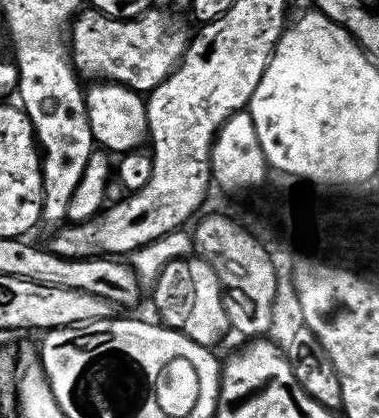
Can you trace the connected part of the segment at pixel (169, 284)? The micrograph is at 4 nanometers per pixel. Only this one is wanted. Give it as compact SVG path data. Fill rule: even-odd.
M175 258L159 274L155 282L155 310L159 313L158 321L170 330L189 336L197 344L208 348L222 340L230 328L227 310L223 307L225 291L219 284L215 270L204 258Z

